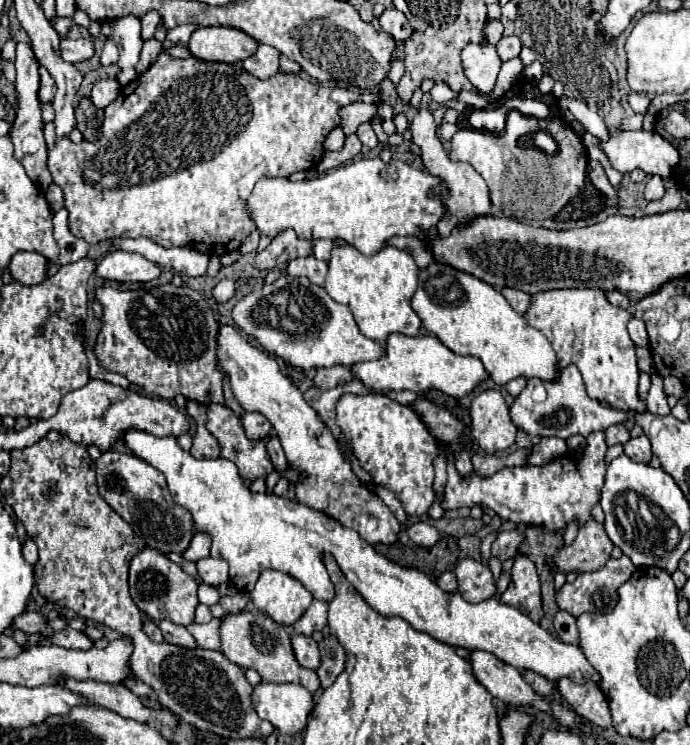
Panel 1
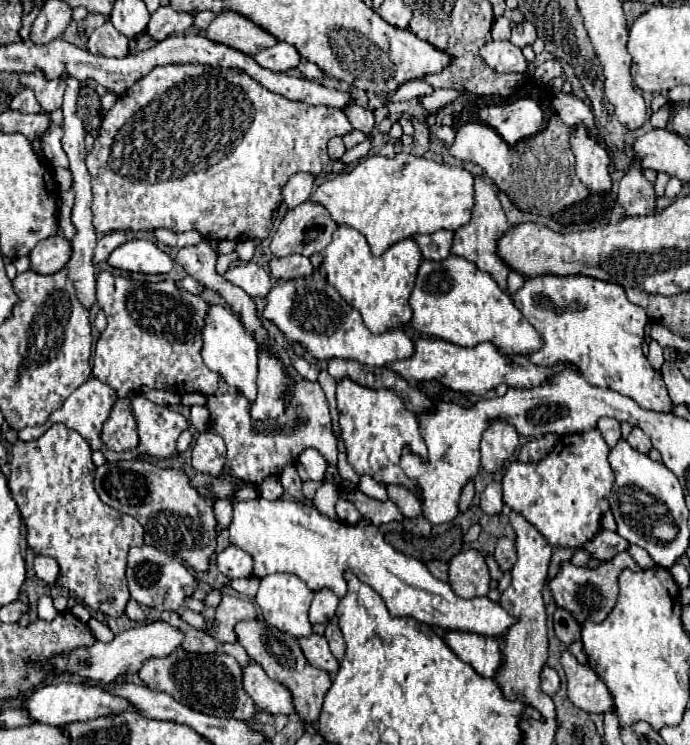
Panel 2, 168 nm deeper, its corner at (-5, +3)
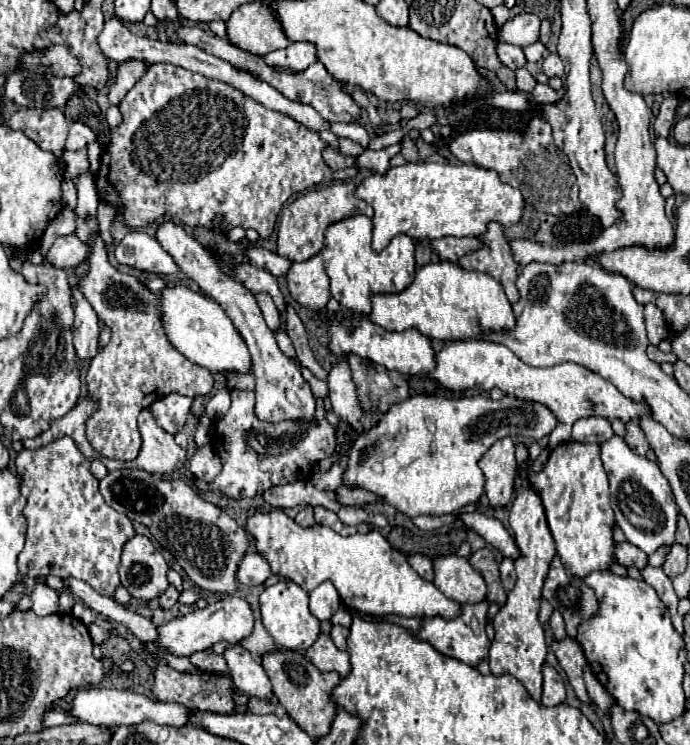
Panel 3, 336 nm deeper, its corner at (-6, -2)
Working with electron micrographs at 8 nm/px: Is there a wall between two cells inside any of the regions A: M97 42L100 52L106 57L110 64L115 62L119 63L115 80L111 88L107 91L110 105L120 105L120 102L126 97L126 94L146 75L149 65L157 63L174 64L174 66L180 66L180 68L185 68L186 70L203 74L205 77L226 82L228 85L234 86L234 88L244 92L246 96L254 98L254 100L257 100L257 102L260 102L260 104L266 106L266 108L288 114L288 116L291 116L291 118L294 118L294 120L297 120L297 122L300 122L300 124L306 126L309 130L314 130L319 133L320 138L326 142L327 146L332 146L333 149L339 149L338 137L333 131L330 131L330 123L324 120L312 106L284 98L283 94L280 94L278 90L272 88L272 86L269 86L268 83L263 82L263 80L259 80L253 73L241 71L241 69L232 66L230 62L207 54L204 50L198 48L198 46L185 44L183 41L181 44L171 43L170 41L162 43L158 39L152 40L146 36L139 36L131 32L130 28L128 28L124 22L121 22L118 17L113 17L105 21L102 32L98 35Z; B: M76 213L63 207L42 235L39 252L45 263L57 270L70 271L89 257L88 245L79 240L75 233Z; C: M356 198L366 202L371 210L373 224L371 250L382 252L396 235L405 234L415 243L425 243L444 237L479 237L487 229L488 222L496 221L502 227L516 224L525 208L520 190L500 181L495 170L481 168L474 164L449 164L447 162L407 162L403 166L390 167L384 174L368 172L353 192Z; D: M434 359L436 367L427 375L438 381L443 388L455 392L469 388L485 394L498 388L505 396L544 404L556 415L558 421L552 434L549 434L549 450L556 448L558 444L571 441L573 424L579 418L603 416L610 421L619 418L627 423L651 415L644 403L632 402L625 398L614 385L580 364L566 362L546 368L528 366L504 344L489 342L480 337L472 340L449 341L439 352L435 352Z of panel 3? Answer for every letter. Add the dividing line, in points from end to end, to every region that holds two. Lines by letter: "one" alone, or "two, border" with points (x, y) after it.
A: two, border (119, 63), (135, 58), (149, 64)
B: two, border (74, 233), (60, 235), (51, 244), (45, 256)
C: one
D: one

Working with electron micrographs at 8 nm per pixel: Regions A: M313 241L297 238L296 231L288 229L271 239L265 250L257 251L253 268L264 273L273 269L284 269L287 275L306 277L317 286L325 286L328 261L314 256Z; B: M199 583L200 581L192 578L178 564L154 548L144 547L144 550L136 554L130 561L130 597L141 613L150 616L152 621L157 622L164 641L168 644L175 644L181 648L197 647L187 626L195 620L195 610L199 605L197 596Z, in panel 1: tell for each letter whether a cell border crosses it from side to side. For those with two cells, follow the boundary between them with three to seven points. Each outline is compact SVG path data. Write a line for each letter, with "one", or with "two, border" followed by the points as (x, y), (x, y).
A: two, border (312, 254), (294, 257), (283, 268)
B: two, border (157, 622), (168, 618), (186, 627)

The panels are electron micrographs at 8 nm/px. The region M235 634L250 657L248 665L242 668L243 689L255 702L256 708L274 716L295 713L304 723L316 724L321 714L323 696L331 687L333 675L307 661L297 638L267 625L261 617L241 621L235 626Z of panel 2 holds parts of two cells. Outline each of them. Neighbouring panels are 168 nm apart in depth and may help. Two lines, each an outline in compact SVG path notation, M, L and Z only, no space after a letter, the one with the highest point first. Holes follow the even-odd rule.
M261 617L258 620L241 621L235 626L235 634L250 660L259 663L269 678L278 681L289 690L295 708L294 713L301 717L301 721L316 724L321 714L323 696L331 687L333 675L307 661L297 638L267 625Z
M253 660L242 668L243 689L260 711L271 715L291 715L295 712L291 693L278 681L269 678L263 667Z

